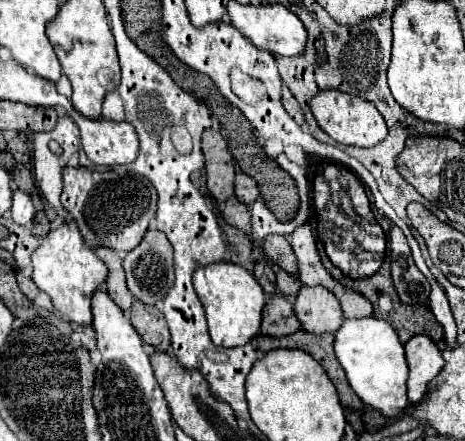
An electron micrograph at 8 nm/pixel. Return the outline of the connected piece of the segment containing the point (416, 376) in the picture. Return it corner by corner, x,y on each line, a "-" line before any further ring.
423,334
413,336
405,344
405,354
409,362
409,402
419,404
429,390
429,382
443,370
445,360
433,340

